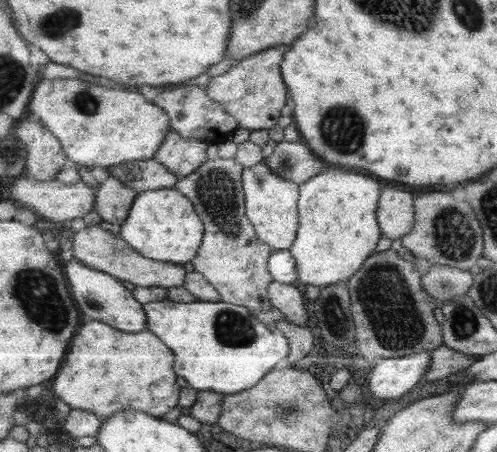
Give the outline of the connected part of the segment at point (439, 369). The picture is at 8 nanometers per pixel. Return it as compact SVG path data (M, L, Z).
M443 343L429 351L429 365L421 375L424 381L442 379L451 373L455 374L468 367L478 359L478 355L468 355L455 349L448 349Z

